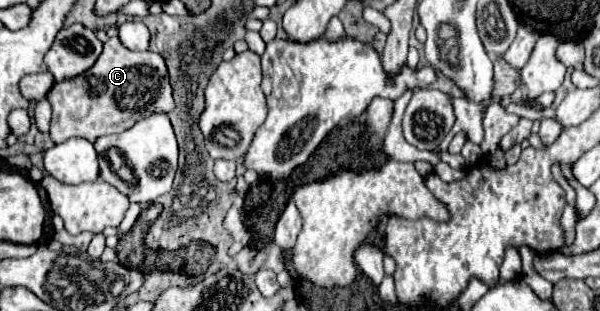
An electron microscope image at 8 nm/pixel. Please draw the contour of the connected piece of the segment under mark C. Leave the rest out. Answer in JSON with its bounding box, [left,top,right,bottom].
[47,38,175,144]

